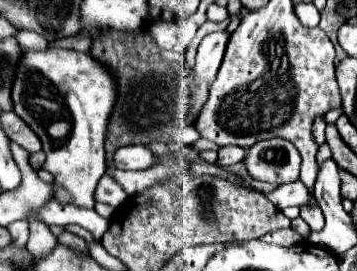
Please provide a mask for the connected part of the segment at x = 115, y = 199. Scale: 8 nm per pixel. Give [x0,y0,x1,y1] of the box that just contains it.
[95,174,127,208]

